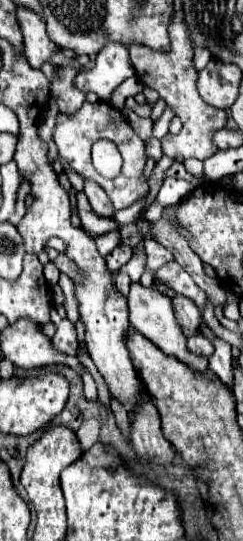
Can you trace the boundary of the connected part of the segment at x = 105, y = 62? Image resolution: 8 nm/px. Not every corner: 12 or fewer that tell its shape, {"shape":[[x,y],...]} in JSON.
{"shape":[[108,43],[76,87],[109,103],[132,75],[128,49]]}

